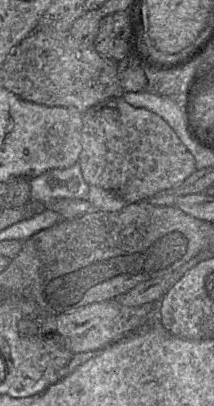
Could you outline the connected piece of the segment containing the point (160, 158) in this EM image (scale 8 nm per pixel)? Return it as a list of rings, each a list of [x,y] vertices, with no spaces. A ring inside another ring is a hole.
[[[122,97],[103,100],[82,114],[81,144],[78,163],[85,182],[112,191],[126,203],[148,200],[194,171],[192,158],[164,120],[147,109],[129,105]]]

